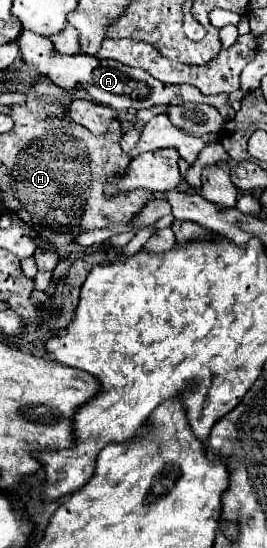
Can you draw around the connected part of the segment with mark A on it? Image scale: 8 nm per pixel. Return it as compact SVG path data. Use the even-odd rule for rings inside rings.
M23 30L21 38L17 42L21 46L21 56L23 56L25 64L35 66L39 74L47 76L49 80L53 80L57 86L61 86L65 90L71 90L71 84L81 82L87 88L87 94L89 94L91 100L95 100L99 104L105 104L105 106L111 106L115 110L129 110L129 106L135 106L137 110L141 110L141 108L151 108L153 104L187 104L187 102L195 102L195 104L215 106L225 120L235 118L235 110L229 104L229 94L203 96L197 88L191 88L187 84L181 84L181 86L159 84L159 80L151 78L141 68L125 66L119 60L101 60L101 58L87 56L87 54L65 56L65 54L59 54L53 48L49 38L37 36L35 32L29 32L29 30Z

